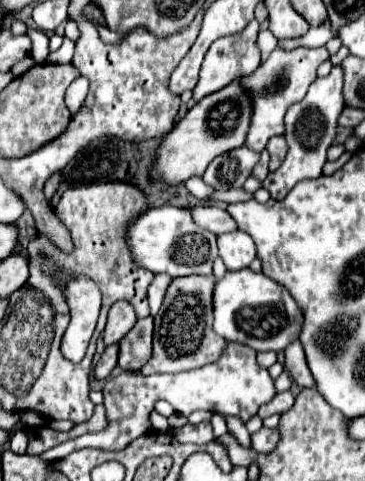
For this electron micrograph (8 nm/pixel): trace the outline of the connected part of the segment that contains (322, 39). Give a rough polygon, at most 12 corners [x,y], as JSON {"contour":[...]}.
{"contour":[[331,20],[303,37],[279,41],[286,50],[324,46],[333,37]]}

